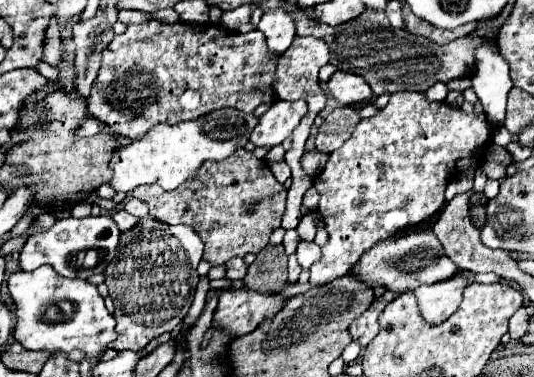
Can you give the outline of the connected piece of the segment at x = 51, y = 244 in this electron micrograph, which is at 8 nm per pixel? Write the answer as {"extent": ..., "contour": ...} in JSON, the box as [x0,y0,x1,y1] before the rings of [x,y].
{"extent":[20,215,120,279],"contour":[[[90,215],[90,217],[84,217],[84,219],[76,219],[76,217],[58,219],[56,225],[50,227],[48,231],[28,237],[28,241],[26,241],[26,245],[20,253],[20,267],[24,271],[32,271],[32,269],[48,263],[56,269],[56,273],[60,273],[64,277],[88,279],[88,277],[96,275],[96,267],[94,269],[84,269],[82,259],[84,259],[84,251],[96,249],[96,241],[102,241],[102,245],[106,245],[106,249],[102,249],[102,251],[106,255],[106,267],[108,267],[108,263],[116,255],[116,247],[118,247],[118,241],[120,241],[120,229],[112,221],[112,217],[108,217],[108,215],[92,217]]]}

